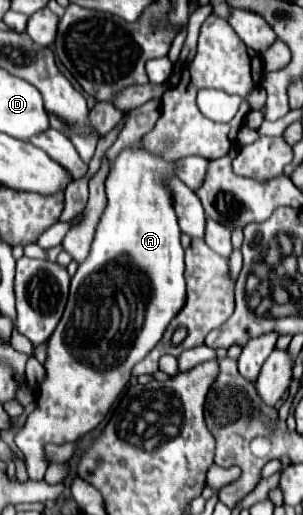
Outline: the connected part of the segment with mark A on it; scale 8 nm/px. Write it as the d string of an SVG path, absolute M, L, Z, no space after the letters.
M142 141L126 145L110 165L110 175L106 179L108 205L96 227L90 255L78 265L78 271L72 277L66 311L48 339L48 359L44 363L46 379L36 399L38 407L28 415L26 425L16 435L16 445L24 453L24 463L32 481L42 481L46 473L48 461L44 457L44 445L76 441L92 431L106 417L108 409L128 383L132 367L156 347L168 323L184 305L182 233L174 211L174 195L166 185L168 179L178 177L178 165L178 159L168 161L162 153L146 149Z

